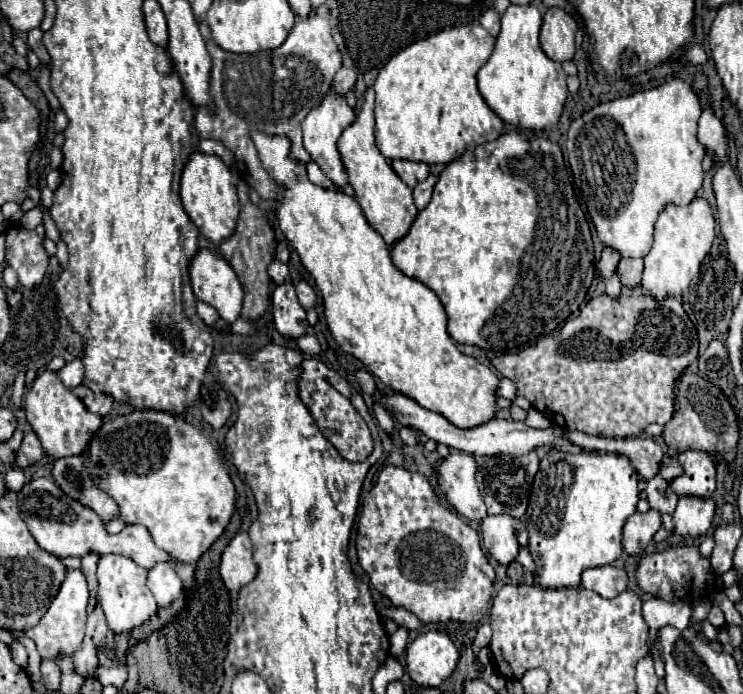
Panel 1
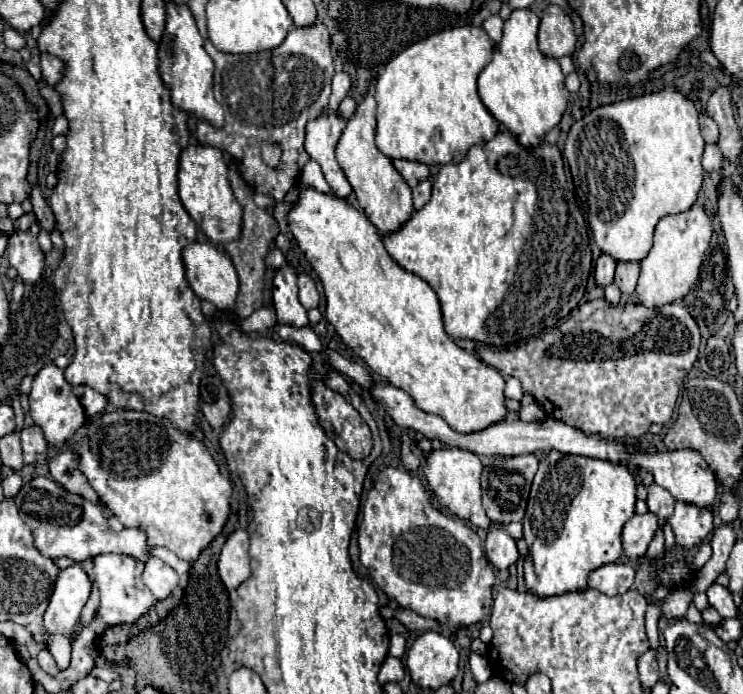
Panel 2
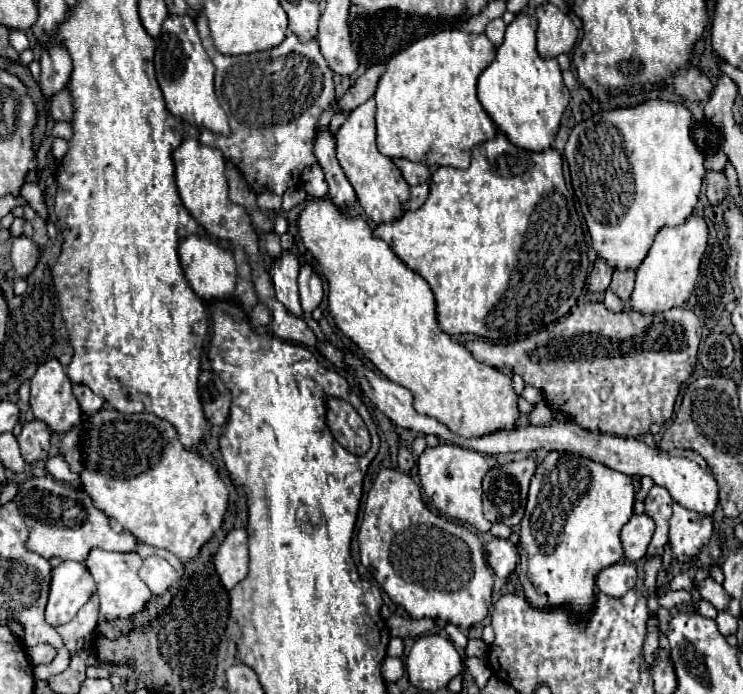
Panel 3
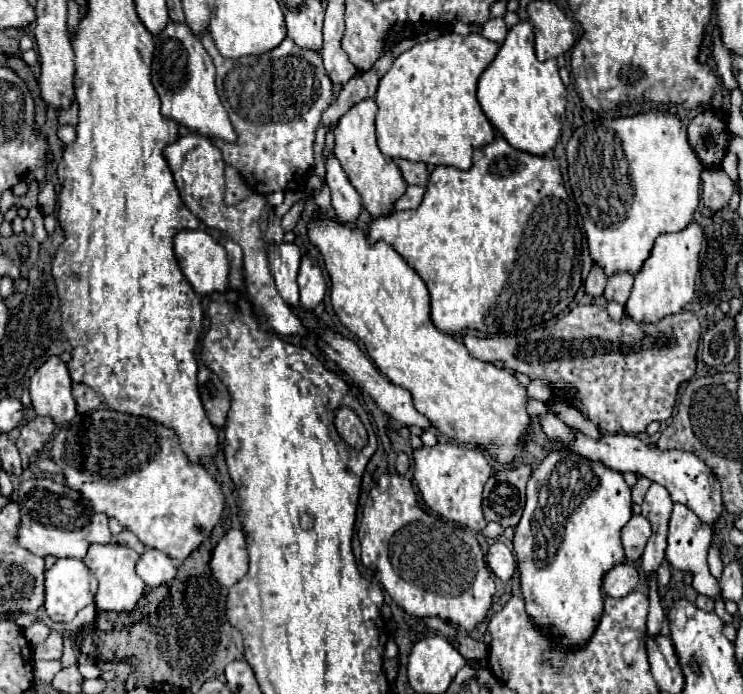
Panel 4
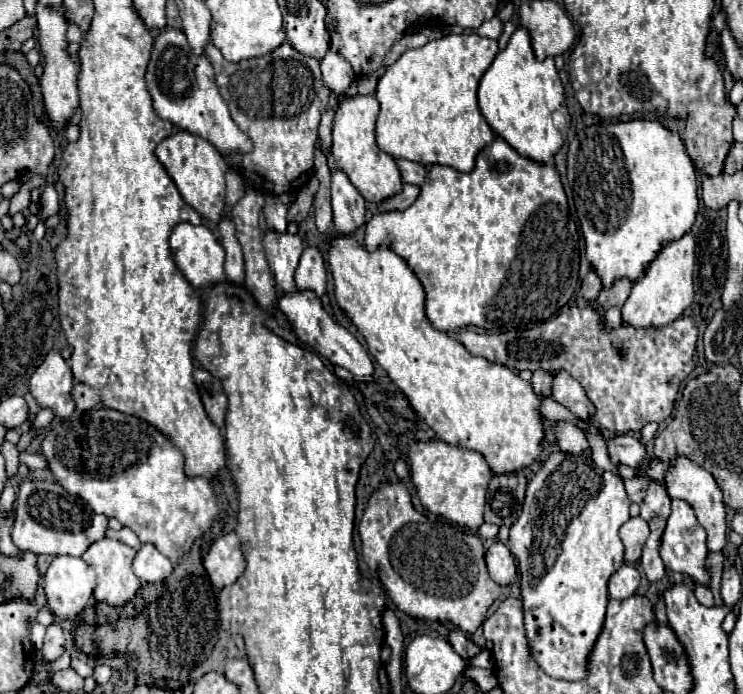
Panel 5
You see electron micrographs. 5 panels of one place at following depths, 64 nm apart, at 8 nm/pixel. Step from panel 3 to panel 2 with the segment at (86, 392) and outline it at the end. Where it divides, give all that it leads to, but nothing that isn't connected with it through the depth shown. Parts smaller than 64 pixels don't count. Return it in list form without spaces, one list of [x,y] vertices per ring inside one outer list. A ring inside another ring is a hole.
[[[74,386],[72,390],[74,390],[74,394],[78,396],[80,404],[84,406],[84,412],[86,412],[88,416],[98,416],[98,414],[104,412],[104,408],[106,408],[106,404],[108,404],[106,396],[94,392],[94,390],[88,388],[88,386]]]

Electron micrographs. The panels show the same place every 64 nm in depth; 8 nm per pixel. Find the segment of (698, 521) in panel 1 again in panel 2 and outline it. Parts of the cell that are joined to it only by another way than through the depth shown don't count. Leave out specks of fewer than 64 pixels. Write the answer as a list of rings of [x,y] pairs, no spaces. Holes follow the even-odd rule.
[[[676,502],[674,514],[670,516],[670,526],[676,536],[676,544],[682,548],[692,548],[702,544],[714,530],[712,512],[708,508],[696,508],[692,504]]]

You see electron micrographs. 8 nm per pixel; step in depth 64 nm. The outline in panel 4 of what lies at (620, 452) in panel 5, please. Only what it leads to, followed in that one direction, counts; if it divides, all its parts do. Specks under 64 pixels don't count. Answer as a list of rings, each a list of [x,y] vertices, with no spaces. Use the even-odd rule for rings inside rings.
[[[576,430],[576,440],[570,446],[562,446],[560,442],[554,442],[554,448],[568,448],[588,460],[594,460],[594,462],[602,460],[604,466],[608,466],[616,472],[634,472],[634,474],[650,478],[652,482],[662,484],[674,502],[680,502],[680,504],[688,506],[690,510],[694,510],[696,516],[712,528],[722,514],[720,484],[716,484],[716,478],[710,474],[706,464],[700,458],[696,458],[692,452],[686,452],[686,450],[660,452],[656,448],[646,446],[642,440],[638,440],[632,434],[604,434],[602,440],[594,442],[592,438],[584,436],[578,430]],[[710,546],[710,550],[708,550],[708,566],[710,566],[710,572],[712,572],[714,578],[720,578],[722,576],[724,564],[720,560],[720,552],[718,552],[716,546]]]

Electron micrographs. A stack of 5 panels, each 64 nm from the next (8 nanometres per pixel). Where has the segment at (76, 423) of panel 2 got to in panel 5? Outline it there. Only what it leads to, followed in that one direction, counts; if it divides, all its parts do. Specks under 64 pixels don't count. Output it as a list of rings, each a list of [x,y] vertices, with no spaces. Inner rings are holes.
[[[48,352],[30,376],[30,394],[42,408],[50,408],[56,416],[72,416],[76,408],[72,400],[72,370],[60,352]]]

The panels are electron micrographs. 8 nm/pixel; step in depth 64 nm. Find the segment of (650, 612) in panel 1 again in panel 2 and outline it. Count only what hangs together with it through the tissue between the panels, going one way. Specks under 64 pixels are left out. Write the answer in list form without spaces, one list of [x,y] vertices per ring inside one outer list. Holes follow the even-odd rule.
[[[684,588],[684,590],[672,592],[668,598],[657,602],[657,605],[662,618],[684,619],[690,600],[692,600],[692,592],[690,592],[690,588]]]

